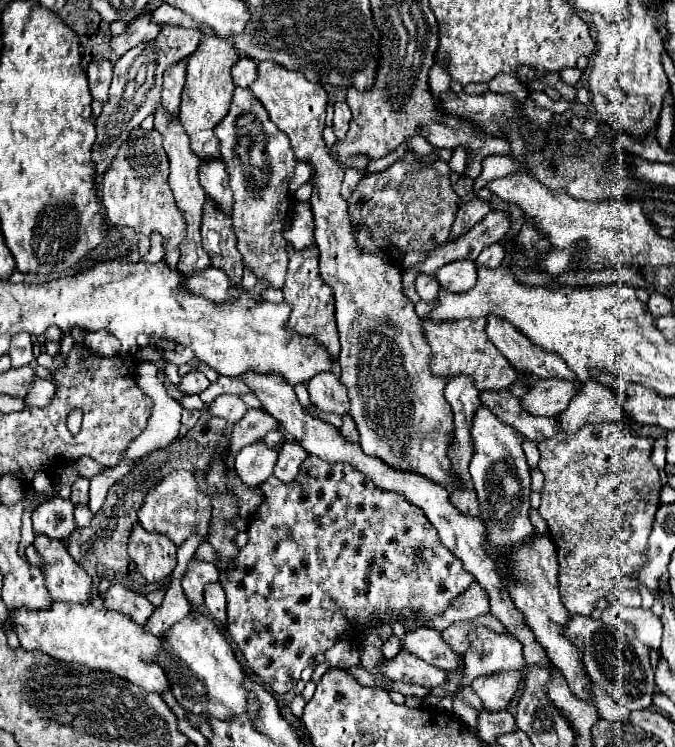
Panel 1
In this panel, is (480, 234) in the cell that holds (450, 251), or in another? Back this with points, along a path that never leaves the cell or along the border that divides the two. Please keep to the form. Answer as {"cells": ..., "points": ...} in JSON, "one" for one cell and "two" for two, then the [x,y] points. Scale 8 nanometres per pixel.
{"cells":"one","points":[[464,243]]}

